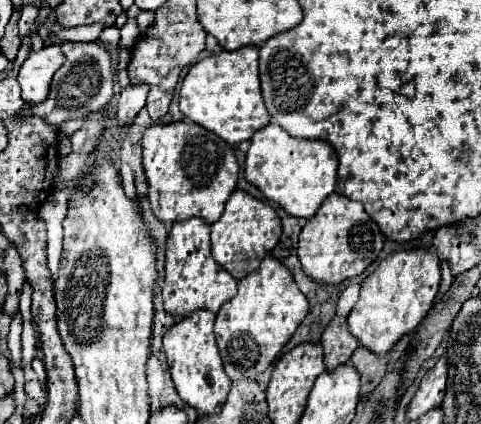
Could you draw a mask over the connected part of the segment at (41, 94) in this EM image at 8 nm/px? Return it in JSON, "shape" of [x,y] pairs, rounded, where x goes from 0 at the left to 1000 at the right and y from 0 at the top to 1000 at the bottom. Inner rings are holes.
{"shape":[[[102,104],[81,123],[64,123],[35,175],[44,231],[52,241],[89,241],[89,231],[98,231],[106,184],[127,151],[131,123],[119,104]]]}

